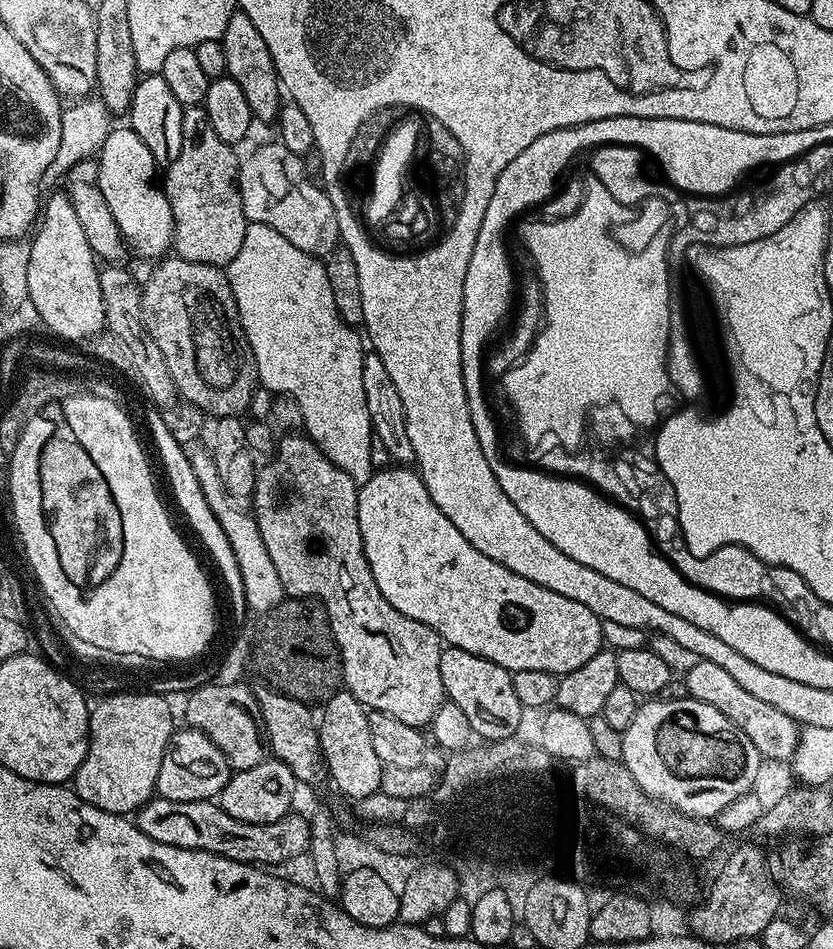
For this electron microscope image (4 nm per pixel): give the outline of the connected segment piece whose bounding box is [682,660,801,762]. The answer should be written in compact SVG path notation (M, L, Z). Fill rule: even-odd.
M699 660L694 666L690 666L690 670L683 673L682 677L688 687L689 697L698 702L706 702L706 706L714 706L714 710L726 714L726 718L730 718L730 722L734 722L734 726L738 726L738 730L742 730L742 734L746 734L746 738L754 742L760 757L766 760L791 761L800 741L801 730L801 725L796 724L794 718L780 713L775 706L770 706L767 702L761 702L726 670L722 670L722 666L717 666L714 662Z

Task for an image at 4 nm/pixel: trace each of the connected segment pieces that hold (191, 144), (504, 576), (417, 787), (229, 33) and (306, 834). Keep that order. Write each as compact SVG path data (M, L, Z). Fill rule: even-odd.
M203 106L185 107L182 114L182 150L173 164L167 165L162 176L164 197L170 202L172 211L172 248L175 255L186 262L202 262L206 266L224 268L238 254L242 247L242 238L246 238L246 230L250 221L246 218L238 173L241 161L236 160L237 149L233 145L222 142L218 134L214 134L214 126L210 126L210 118Z
M412 466L392 467L396 468L384 468L381 472L380 469L373 471L372 477L365 484L359 485L357 508L362 546L370 566L370 572L382 592L382 598L386 598L386 602L390 602L390 606L394 606L394 610L406 614L406 618L414 618L433 628L445 645L461 648L470 654L478 654L511 673L518 670L546 670L559 678L565 676L567 672L578 670L578 666L586 666L586 662L590 662L590 658L594 658L594 654L602 651L604 644L602 622L590 610L586 610L586 606L582 606L582 602L574 602L570 598L565 598L563 594L554 594L554 590L546 590L546 586L538 586L538 582L530 582L530 578L522 578L522 574L514 574L514 570L506 570L506 566L494 562L494 558L486 558L486 554L482 554L482 550L474 550L474 546L470 546L470 542L466 542L466 538L462 538L458 526L454 526L454 522L450 522L450 518L446 518L446 514L442 514L442 510L438 510L438 506L434 506L434 498L430 498L419 471Z
M369 711L370 738L374 738L374 751L378 754L380 765L384 768L384 781L380 784L383 795L394 796L395 801L419 801L428 791L440 783L442 774L439 769L446 756L441 749L421 729L406 726L385 712Z
M236 10L226 22L222 43L226 50L226 73L234 78L234 82L238 82L238 86L242 86L242 94L246 94L246 102L250 102L253 117L257 121L275 121L280 115L282 85L276 73L274 58L270 50L266 50L266 42L262 34L258 34L254 22L250 22L244 12Z
M153 798L135 813L134 823L142 834L146 834L146 838L154 838L154 842L190 850L206 850L210 854L255 866L277 866L296 855L307 853L312 838L306 817L289 814L278 818L278 822L238 822L238 818L230 818L230 814L226 814L215 799L174 802Z

